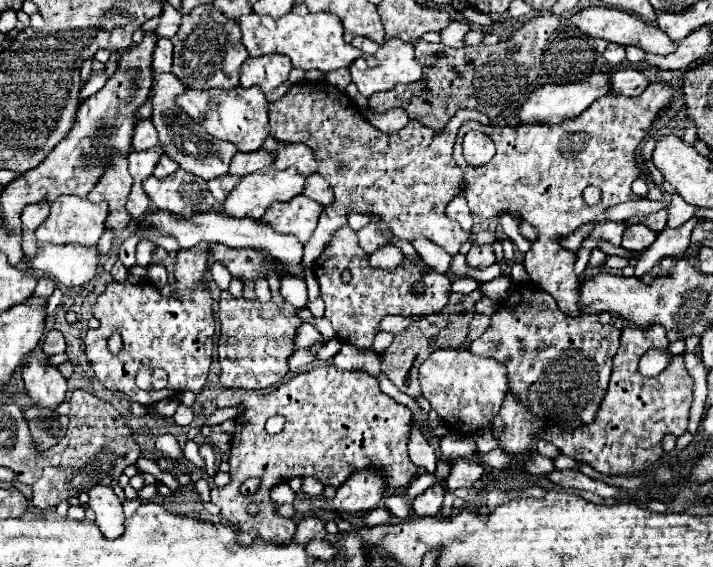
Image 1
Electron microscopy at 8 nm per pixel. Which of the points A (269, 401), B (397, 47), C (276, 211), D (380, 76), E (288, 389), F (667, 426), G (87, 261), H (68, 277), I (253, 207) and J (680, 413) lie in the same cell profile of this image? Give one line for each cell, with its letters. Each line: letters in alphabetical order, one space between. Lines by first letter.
A E
B D
C
F J
G H
I

